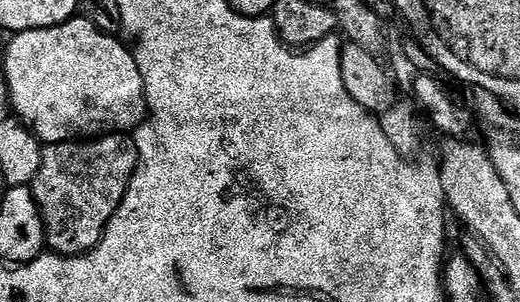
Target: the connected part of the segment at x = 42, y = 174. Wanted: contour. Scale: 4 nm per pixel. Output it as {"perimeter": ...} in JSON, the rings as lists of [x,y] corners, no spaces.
{"perimeter":[[[107,133],[101,137],[91,138],[91,143],[78,143],[82,141],[69,141],[64,143],[51,143],[43,146],[42,148],[42,160],[40,161],[40,169],[36,173],[34,182],[32,184],[32,190],[36,201],[38,202],[39,209],[42,210],[42,217],[46,221],[46,241],[49,250],[55,255],[85,255],[87,251],[93,249],[98,242],[102,239],[102,234],[106,231],[108,221],[112,221],[112,217],[116,213],[116,209],[120,205],[120,201],[124,197],[124,193],[128,189],[128,185],[132,181],[134,176],[134,170],[138,164],[138,150],[134,144],[133,138],[126,133]]]}

